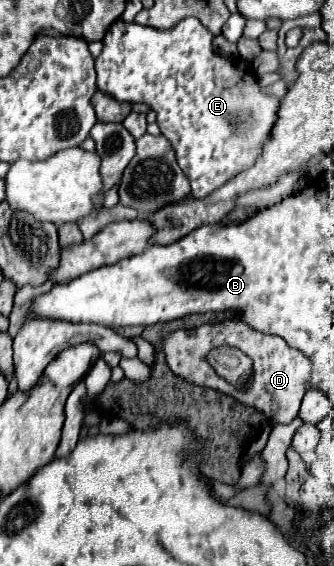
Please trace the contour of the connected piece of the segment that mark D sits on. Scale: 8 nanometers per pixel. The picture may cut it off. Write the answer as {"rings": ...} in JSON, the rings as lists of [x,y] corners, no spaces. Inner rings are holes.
{"rings":[[[224,320],[216,324],[202,324],[192,330],[174,330],[162,341],[160,349],[165,354],[168,368],[178,376],[196,386],[214,388],[226,396],[232,396],[236,402],[244,406],[252,406],[264,414],[270,424],[290,424],[300,408],[302,396],[308,390],[312,362],[300,352],[290,348],[280,336],[260,334],[248,328],[242,320]],[[216,346],[236,346],[244,354],[248,354],[254,362],[254,380],[248,388],[234,388],[226,380],[222,380],[206,362],[206,354]]]}

